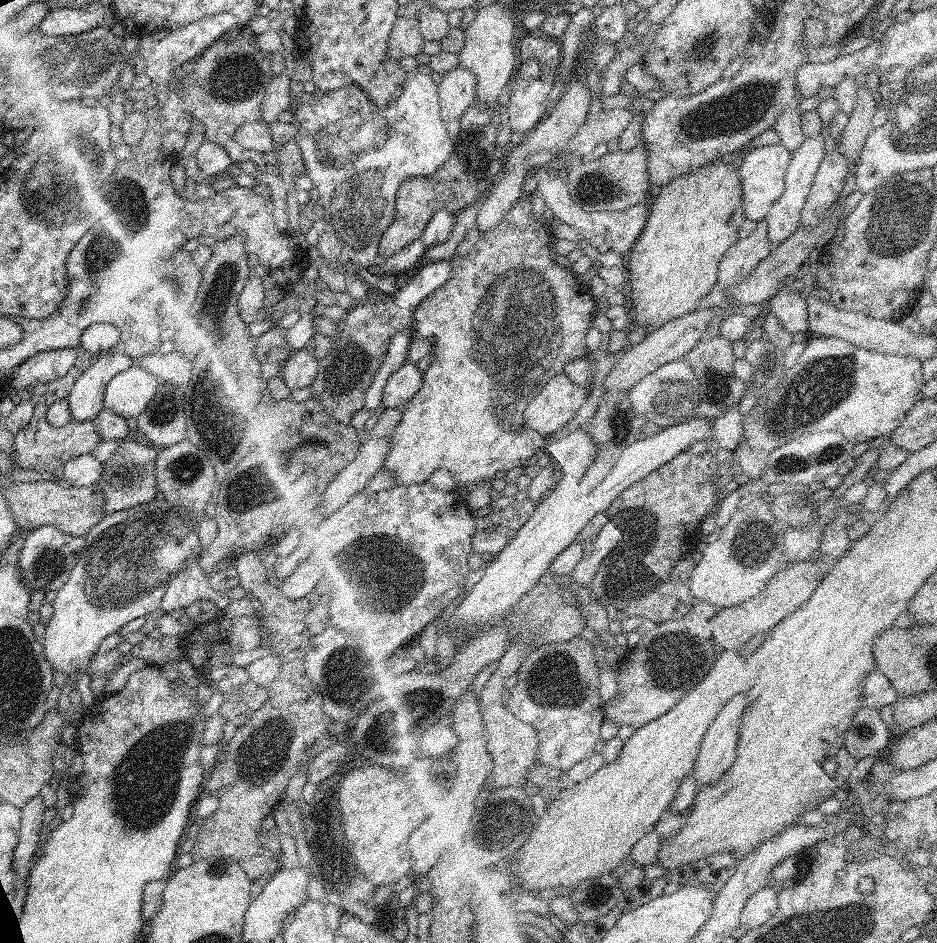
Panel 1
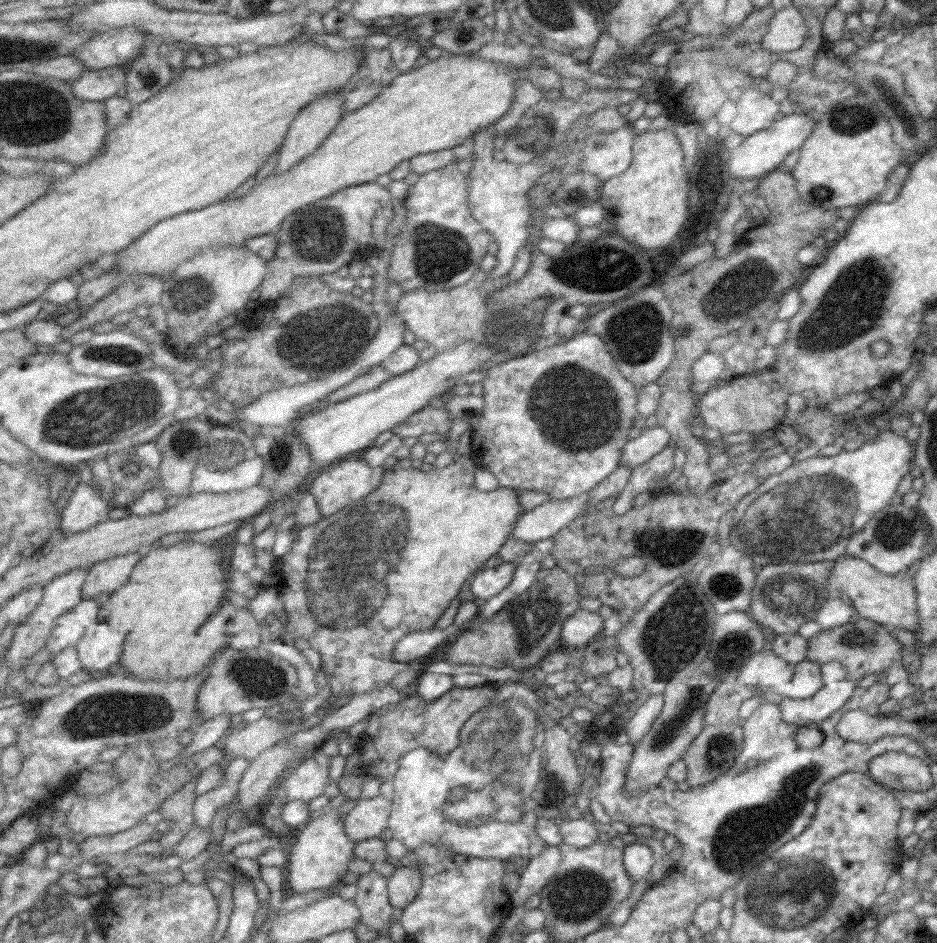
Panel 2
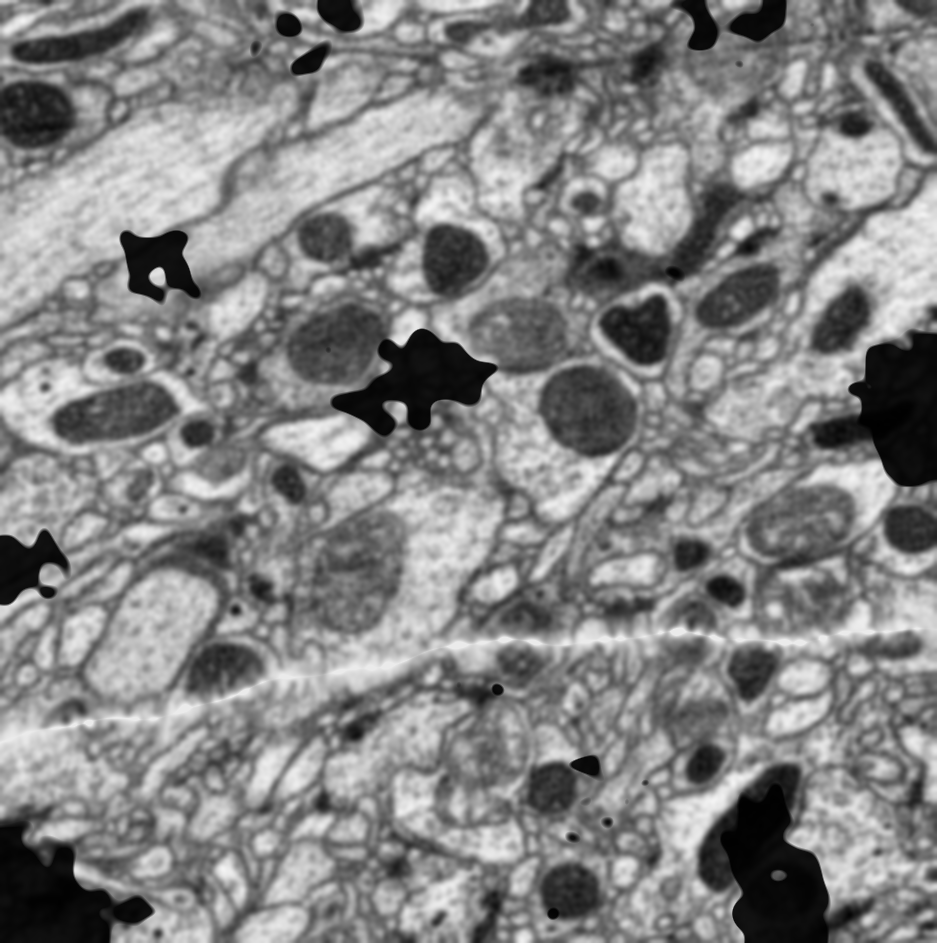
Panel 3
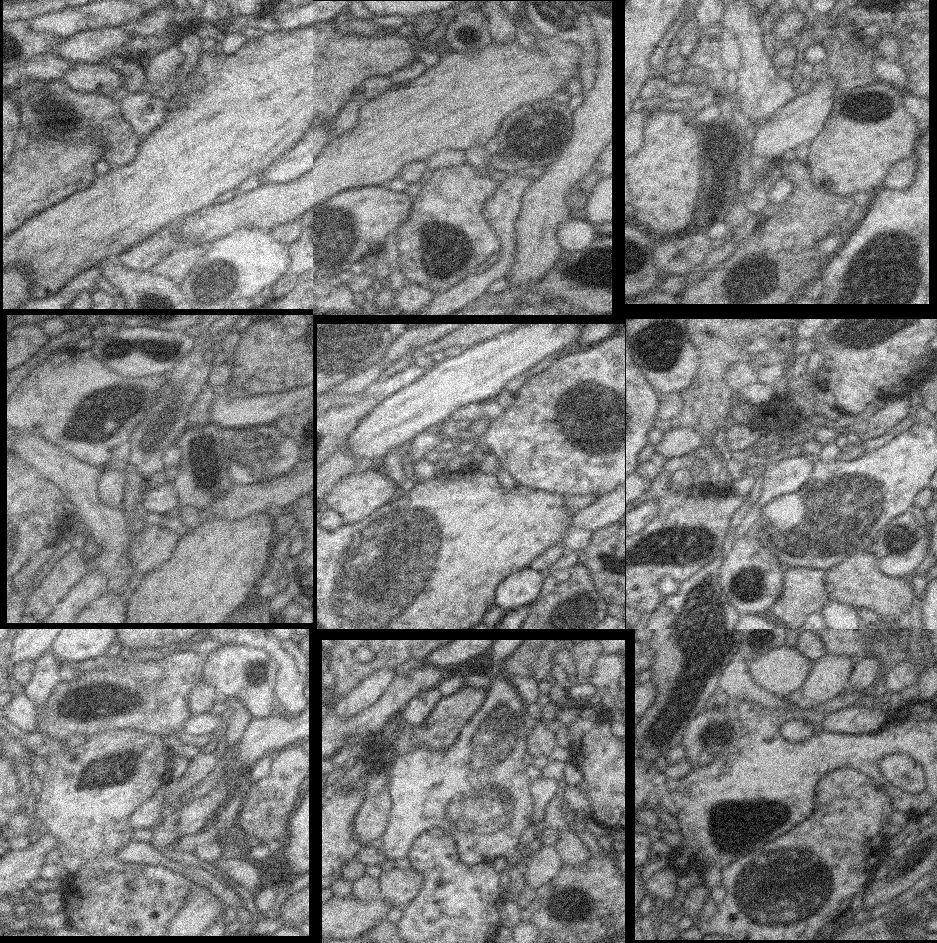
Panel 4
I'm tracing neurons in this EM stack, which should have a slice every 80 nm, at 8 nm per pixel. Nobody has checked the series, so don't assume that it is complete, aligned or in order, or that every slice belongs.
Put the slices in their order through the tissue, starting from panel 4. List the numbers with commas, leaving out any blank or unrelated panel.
4, 1, 2, 3

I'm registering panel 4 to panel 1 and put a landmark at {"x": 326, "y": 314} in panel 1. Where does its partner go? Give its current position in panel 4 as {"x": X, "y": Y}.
{"x": 571, "y": 683}

